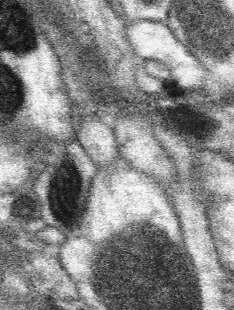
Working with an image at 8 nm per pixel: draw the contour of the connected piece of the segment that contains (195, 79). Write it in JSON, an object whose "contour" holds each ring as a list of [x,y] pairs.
{"contour":[[[125,20],[125,34],[127,40],[131,44],[131,50],[135,52],[135,56],[139,60],[157,60],[161,64],[165,64],[171,70],[171,80],[175,82],[177,88],[185,88],[185,90],[201,90],[207,82],[207,70],[201,66],[199,58],[195,58],[195,54],[191,54],[187,50],[187,46],[183,46],[179,42],[179,38],[169,30],[167,24],[155,22],[155,20]]]}

